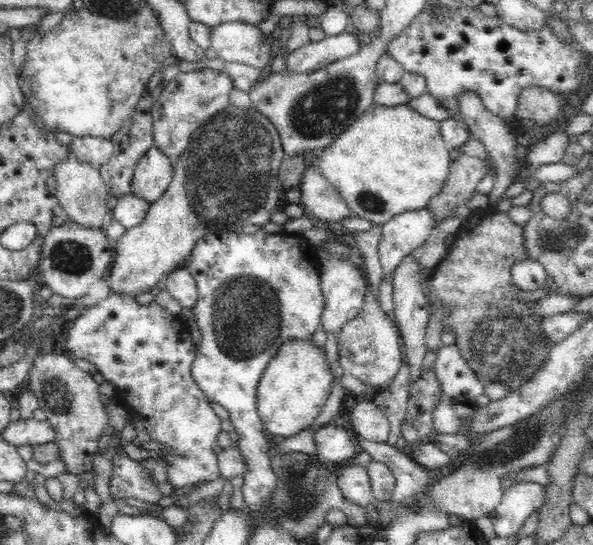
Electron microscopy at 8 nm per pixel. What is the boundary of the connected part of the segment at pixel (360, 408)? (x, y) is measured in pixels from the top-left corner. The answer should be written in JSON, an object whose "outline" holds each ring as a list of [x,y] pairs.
{"outline":[[[362,396],[354,397],[350,413],[351,425],[357,431],[357,435],[385,445],[390,433],[390,422],[375,402],[365,400]]]}

